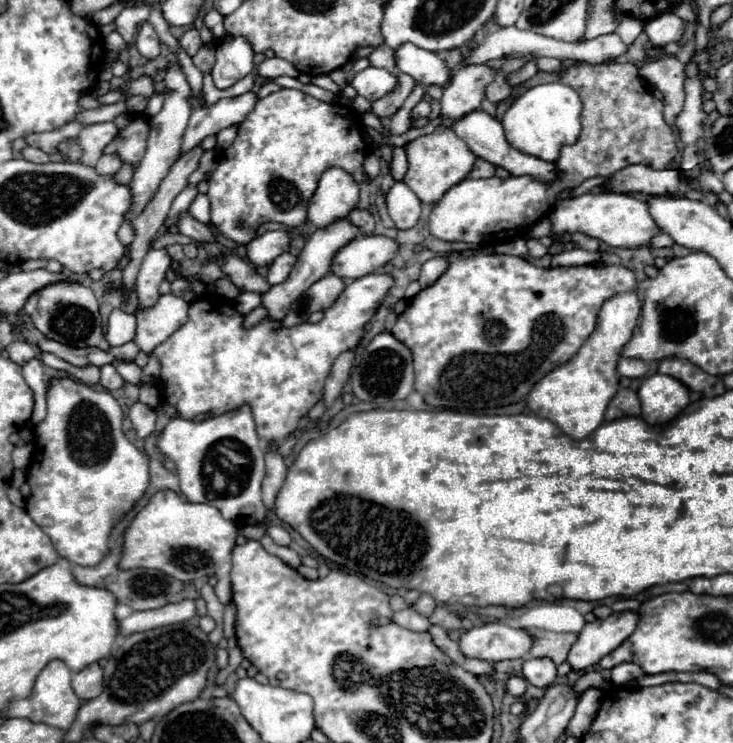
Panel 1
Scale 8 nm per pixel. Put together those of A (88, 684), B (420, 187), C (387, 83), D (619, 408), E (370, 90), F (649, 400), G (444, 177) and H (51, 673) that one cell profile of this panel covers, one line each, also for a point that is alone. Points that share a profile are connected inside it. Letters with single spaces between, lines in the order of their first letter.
A
B G
C E
D
F
H

